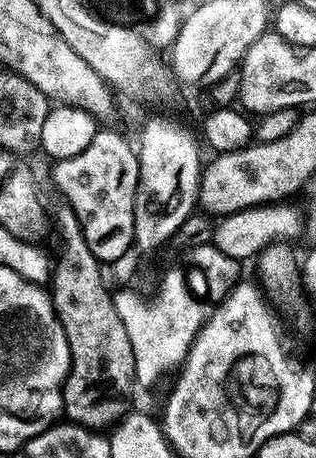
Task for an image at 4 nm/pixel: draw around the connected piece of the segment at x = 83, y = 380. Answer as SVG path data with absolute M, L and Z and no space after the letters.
M61 208L54 216L60 220L64 254L51 271L50 293L72 349L72 371L64 384L64 414L67 421L77 426L104 432L129 413L132 386L137 385L134 351L124 318L115 306L113 291L108 291L104 283L102 264L90 252L74 212Z

